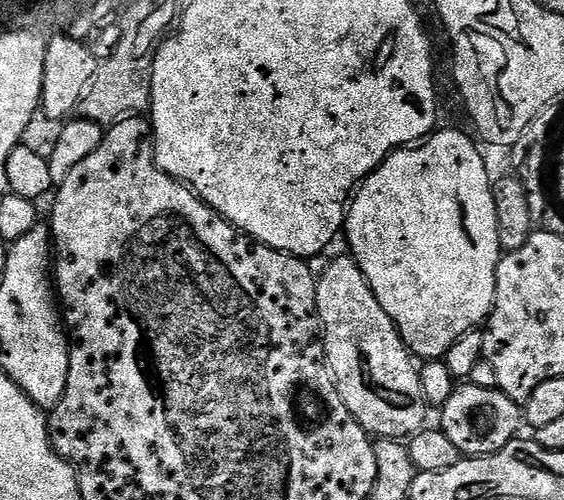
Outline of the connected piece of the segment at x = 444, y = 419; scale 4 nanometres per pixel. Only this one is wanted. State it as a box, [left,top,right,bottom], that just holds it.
[438,382,521,458]

